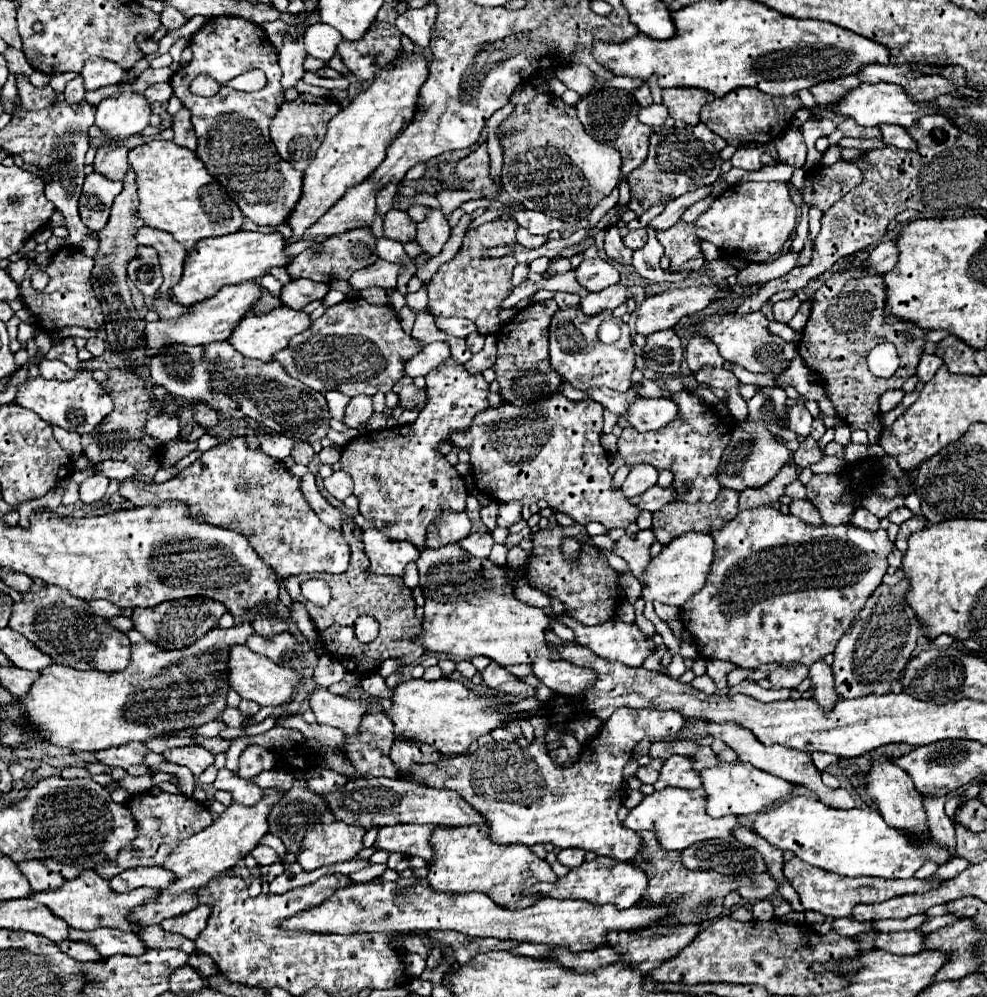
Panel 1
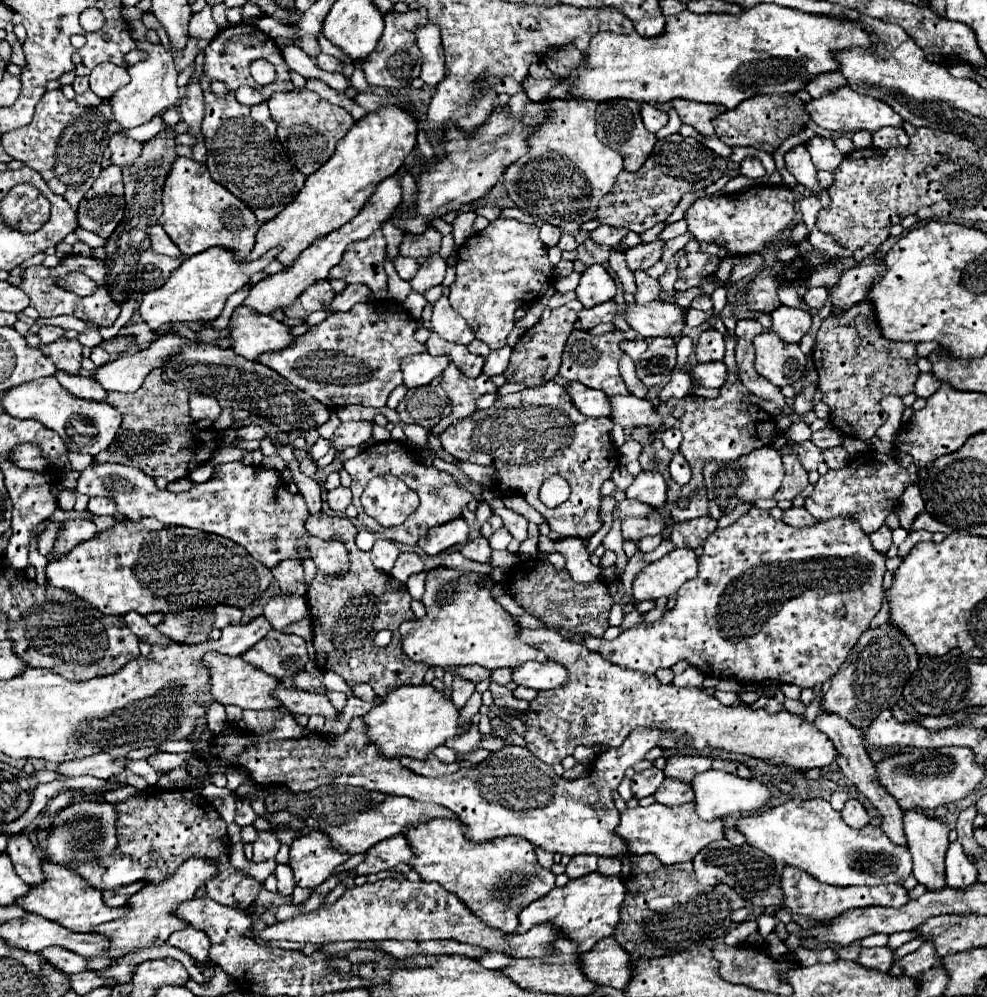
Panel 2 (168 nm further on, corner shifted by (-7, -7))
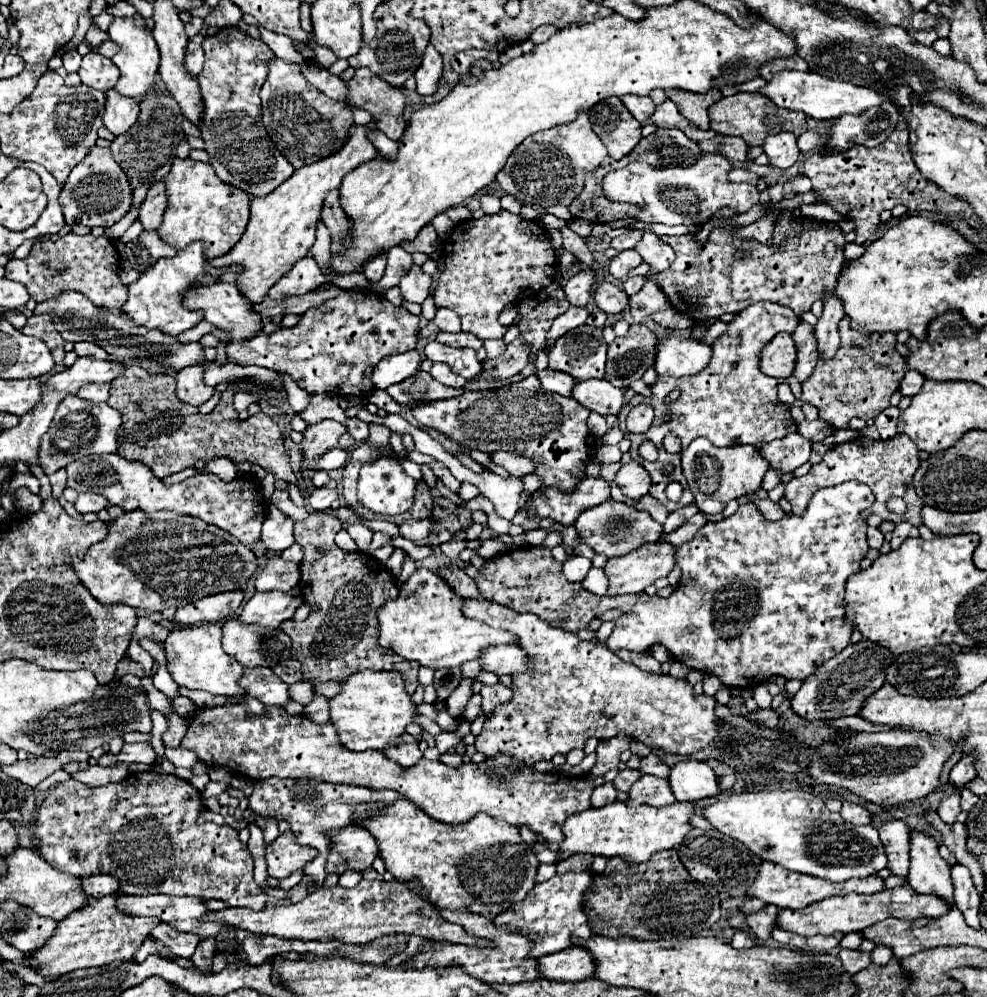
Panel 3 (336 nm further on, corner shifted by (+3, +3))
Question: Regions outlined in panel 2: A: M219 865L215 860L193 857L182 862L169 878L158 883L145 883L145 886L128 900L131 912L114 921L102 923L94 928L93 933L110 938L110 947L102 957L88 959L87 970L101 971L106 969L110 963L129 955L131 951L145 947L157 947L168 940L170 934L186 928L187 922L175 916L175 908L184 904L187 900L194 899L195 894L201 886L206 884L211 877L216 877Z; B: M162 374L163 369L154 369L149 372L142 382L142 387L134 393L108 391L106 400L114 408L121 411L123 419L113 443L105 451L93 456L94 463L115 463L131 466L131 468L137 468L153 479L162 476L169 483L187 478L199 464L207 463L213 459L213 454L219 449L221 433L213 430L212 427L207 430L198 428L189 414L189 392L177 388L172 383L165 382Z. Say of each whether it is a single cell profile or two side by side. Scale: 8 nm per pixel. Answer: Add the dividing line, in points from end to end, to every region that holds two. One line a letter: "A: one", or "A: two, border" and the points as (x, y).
A: one
B: one

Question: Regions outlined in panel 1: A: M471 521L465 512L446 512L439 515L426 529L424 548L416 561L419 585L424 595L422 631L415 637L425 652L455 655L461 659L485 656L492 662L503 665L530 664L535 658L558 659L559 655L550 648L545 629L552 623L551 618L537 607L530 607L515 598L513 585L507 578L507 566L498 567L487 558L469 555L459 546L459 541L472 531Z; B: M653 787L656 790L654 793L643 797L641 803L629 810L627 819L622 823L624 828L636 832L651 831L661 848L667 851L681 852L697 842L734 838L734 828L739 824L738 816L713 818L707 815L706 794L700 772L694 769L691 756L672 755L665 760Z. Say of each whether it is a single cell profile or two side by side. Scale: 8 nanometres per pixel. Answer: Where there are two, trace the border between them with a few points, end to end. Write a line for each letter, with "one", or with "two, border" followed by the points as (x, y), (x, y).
A: two, border (458, 544), (453, 542), (437, 548), (424, 548)
B: two, border (701, 786), (691, 789), (666, 786), (656, 790)

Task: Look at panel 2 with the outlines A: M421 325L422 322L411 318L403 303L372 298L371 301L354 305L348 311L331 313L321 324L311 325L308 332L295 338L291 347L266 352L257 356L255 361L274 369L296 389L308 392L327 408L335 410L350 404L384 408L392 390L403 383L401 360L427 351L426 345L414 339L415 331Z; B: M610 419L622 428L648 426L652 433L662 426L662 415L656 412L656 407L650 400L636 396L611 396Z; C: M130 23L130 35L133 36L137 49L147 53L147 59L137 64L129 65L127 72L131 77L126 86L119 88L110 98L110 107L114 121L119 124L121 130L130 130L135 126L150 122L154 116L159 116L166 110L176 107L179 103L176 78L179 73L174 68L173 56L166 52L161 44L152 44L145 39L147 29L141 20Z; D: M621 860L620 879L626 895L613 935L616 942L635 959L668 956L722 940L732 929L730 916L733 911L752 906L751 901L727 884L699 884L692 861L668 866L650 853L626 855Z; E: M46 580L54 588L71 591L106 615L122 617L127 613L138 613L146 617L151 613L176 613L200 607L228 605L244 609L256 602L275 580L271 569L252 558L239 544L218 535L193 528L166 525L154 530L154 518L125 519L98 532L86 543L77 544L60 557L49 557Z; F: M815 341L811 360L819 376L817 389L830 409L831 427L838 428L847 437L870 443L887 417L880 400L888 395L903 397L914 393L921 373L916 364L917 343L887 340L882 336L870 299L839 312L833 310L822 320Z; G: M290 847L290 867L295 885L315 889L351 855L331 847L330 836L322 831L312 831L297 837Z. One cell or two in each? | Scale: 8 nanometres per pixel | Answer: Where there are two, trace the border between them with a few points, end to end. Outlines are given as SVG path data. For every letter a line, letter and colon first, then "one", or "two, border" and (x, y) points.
A: one
B: one
C: one
D: one
E: one
F: one
G: one

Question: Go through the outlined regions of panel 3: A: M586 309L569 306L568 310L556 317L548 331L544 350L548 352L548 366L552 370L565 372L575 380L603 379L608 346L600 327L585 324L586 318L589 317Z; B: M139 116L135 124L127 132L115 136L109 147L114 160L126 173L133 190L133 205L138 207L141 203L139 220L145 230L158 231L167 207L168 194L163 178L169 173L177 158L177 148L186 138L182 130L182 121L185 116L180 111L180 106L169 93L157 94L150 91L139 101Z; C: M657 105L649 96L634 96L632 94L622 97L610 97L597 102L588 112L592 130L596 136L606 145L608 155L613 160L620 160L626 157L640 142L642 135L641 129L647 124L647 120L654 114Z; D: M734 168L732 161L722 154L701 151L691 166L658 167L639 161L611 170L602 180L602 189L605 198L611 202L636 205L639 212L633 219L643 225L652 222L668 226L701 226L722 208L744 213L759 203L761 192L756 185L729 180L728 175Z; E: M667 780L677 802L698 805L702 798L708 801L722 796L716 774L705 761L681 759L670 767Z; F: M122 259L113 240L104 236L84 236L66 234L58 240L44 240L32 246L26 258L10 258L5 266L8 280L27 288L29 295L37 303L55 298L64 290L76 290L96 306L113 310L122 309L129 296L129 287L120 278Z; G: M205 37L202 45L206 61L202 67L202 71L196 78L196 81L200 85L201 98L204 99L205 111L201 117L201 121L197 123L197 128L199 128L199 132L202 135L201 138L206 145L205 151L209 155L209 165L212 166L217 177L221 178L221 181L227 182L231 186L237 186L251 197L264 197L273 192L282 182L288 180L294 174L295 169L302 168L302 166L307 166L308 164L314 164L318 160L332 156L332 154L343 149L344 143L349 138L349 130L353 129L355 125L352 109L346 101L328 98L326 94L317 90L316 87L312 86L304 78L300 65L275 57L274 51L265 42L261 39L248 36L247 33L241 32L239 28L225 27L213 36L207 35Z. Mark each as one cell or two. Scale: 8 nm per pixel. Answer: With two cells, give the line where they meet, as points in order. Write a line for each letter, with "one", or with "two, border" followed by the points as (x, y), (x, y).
A: two, border (584, 323), (562, 335), (548, 352)
B: two, border (162, 179), (156, 181), (147, 190), (142, 203)
C: two, border (620, 97), (621, 103), (642, 125)
D: one
E: one
F: one
G: two, border (274, 56), (266, 64), (267, 74), (258, 92), (261, 122), (275, 148), (294, 169)

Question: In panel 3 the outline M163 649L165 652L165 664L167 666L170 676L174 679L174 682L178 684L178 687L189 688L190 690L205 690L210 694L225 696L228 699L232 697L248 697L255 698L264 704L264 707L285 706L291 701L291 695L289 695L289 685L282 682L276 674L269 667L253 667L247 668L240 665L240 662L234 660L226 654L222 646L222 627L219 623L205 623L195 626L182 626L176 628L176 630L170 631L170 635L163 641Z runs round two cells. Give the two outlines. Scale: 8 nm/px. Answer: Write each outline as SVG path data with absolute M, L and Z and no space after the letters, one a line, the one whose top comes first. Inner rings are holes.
M205 623L195 626L182 626L170 631L163 641L165 664L170 676L178 687L190 690L205 690L210 694L232 697L245 697L245 690L239 685L243 666L226 654L222 646L222 627L219 623Z
M243 667L239 685L245 690L245 695L262 702L264 707L283 707L291 701L289 685L282 682L269 667Z

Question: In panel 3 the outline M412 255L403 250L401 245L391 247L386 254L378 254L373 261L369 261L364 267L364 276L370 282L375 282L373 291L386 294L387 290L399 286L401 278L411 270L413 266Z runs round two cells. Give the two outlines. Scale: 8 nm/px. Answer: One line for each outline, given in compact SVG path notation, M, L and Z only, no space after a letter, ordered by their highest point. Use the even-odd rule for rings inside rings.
M401 245L391 247L391 250L386 253L387 266L383 278L372 287L373 291L379 294L386 294L387 290L399 286L401 278L411 270L413 266L412 255L406 250L403 250Z
M378 254L373 261L369 261L364 267L364 276L370 282L379 282L383 278L387 266L387 255Z

